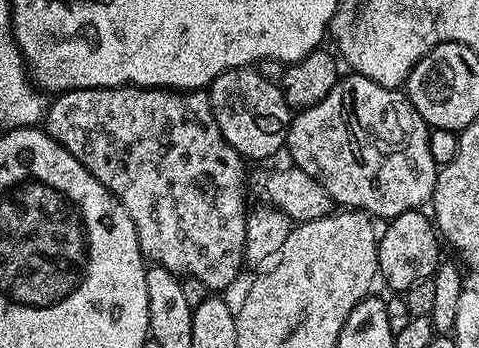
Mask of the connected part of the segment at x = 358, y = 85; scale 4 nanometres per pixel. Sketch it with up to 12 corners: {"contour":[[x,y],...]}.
{"contour":[[361,73],[288,124],[291,164],[337,206],[432,199],[430,126]]}

